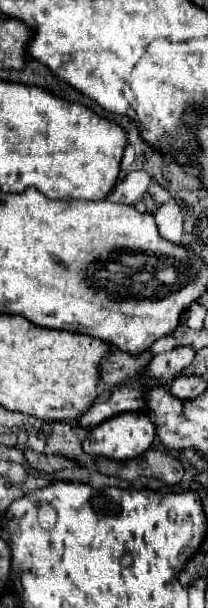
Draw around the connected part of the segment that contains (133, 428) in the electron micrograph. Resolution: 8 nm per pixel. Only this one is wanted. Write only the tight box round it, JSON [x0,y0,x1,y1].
[84,411,156,461]

